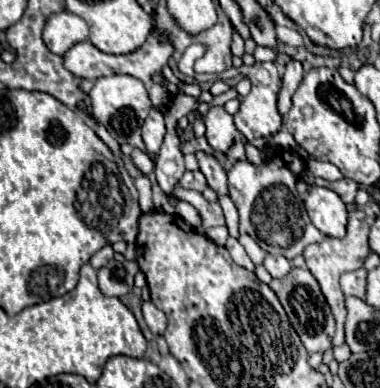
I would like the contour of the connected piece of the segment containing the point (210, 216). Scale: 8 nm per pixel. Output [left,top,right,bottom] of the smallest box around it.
[174,184,224,232]

